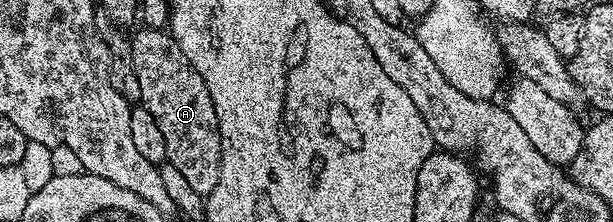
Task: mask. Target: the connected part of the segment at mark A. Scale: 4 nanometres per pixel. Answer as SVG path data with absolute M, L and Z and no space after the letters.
M159 28L138 29L129 45L135 78L139 78L140 103L159 122L159 130L163 130L166 161L180 170L195 191L208 198L219 182L221 135L207 82L187 62L187 54L179 50L179 42L175 42L172 34Z

